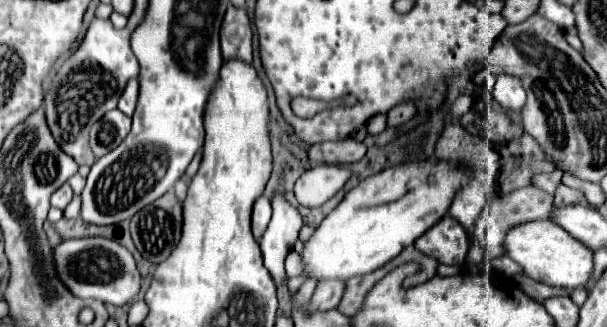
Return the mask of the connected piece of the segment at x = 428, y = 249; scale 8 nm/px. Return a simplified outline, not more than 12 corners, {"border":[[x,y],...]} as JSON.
{"border":[[452,216],[414,242],[440,264],[462,266],[470,234]]}

